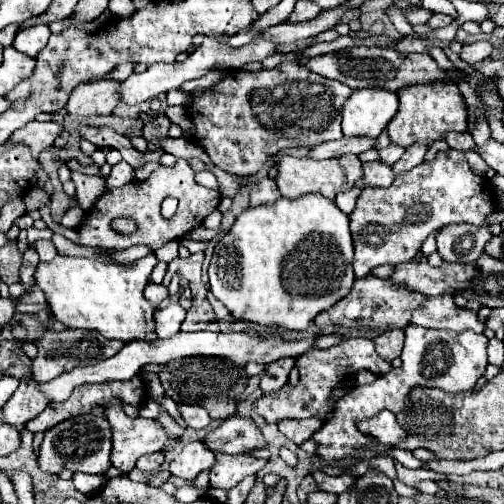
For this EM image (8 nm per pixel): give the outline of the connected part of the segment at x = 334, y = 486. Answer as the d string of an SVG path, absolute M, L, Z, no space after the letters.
M315 470L315 472L313 472L313 478L317 480L319 490L331 492L331 494L343 494L347 488L351 488L351 486L357 482L357 476L353 476L353 474L349 474L349 472L345 472L345 474L341 474L341 476L327 476L327 474Z

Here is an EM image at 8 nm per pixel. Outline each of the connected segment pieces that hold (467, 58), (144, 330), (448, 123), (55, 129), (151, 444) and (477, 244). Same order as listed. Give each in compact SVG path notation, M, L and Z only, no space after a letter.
M481 40L481 42L463 44L459 58L467 64L477 64L477 62L483 62L485 58L489 58L491 54L493 54L493 44L487 42L487 40Z
M57 254L51 262L41 262L35 284L45 292L53 316L67 328L97 330L107 340L155 340L155 306L143 296L149 274L159 260L149 254L133 264L107 264L89 258L69 258Z
M437 82L437 84L419 84L399 90L399 112L387 126L387 134L391 144L409 148L413 144L433 144L443 140L447 132L467 132L467 110L463 108L461 92L451 82Z
M31 120L23 128L15 130L13 136L7 142L9 144L25 144L31 150L31 154L35 158L39 158L39 154L45 148L53 146L53 140L59 136L59 132L63 132L63 126L59 126L57 122L37 122L37 120Z
M111 398L111 402L107 406L103 406L103 412L105 412L105 418L111 426L111 436L113 436L113 448L111 448L111 464L115 468L119 468L121 472L131 472L137 458L143 456L143 454L151 454L151 452L163 452L165 448L169 446L177 446L179 444L179 438L173 438L169 436L163 426L157 422L157 420L147 420L147 418L129 418L125 412L123 412L123 402L119 402L117 398Z
M455 224L437 232L437 252L445 262L475 262L491 238L487 226Z

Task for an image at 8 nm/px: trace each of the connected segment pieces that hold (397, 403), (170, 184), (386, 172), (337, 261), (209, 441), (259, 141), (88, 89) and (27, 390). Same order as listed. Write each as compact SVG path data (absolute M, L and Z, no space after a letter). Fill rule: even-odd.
M415 324L405 328L405 346L401 353L402 364L399 368L391 368L387 374L379 376L373 384L355 386L349 394L337 400L331 418L323 420L321 430L317 430L311 440L317 444L317 454L327 460L343 460L353 456L353 450L365 448L371 444L371 436L363 434L357 428L357 422L377 416L381 410L389 410L399 414L409 404L409 394L417 386L439 388L443 392L459 394L473 390L477 380L483 376L487 368L487 338L475 332L451 332L451 330L429 330ZM423 362L423 372L421 372Z
M177 160L175 166L159 166L147 180L143 182L129 182L123 188L111 188L107 190L91 208L89 222L79 230L81 244L85 246L97 246L97 248L129 248L129 246L149 246L153 250L161 248L166 243L179 240L191 230L199 228L203 224L203 218L211 214L219 206L219 192L199 186L195 182L195 170L189 166L187 160ZM165 196L173 196L179 200L177 214L172 218L161 216L161 200ZM113 218L131 218L137 222L139 230L131 236L117 234L111 228Z
M365 162L363 164L363 178L361 178L361 186L359 188L367 188L367 186L377 186L377 188L387 188L393 184L393 172L391 166L383 164L383 162Z
M305 194L297 200L279 198L267 206L247 208L215 246L209 264L209 282L213 296L227 306L235 320L301 332L317 314L329 310L351 292L355 276L349 216L343 214L333 200L327 200L321 194Z
M241 416L227 418L219 428L215 428L205 436L203 444L211 452L221 452L221 454L243 454L247 450L265 446L261 430L249 418Z
M283 62L277 68L261 72L235 70L207 90L195 90L193 100L189 104L189 114L195 124L195 140L205 148L211 162L229 174L247 176L257 174L267 162L267 158L275 156L285 148L313 148L327 140L339 140L343 136L341 106L351 94L353 90L339 80L327 80L297 62Z
M115 80L95 82L95 84L79 84L73 90L73 94L69 96L65 110L71 118L107 116L113 112L113 108L119 102L117 88L119 88L119 82L115 82Z
M29 380L29 382L21 382L19 388L15 390L15 394L7 400L7 404L1 408L3 412L3 422L11 424L19 430L19 434L23 432L25 424L35 418L45 406L47 400L39 394L37 390L37 382Z

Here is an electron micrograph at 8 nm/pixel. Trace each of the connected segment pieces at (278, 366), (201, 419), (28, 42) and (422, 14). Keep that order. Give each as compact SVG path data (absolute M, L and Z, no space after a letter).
M281 358L281 360L271 362L265 368L263 376L261 376L261 390L263 390L263 394L275 396L279 392L279 388L287 386L289 372L291 372L293 366L295 366L295 360L293 358Z
M179 404L179 414L181 418L185 420L185 424L189 428L195 428L195 430L201 430L201 428L207 428L207 424L211 422L207 410L203 406L189 406L189 404Z
M37 24L37 26L25 26L17 32L15 36L15 42L13 42L13 48L23 52L23 54L29 54L29 56L37 56L43 46L47 44L51 36L51 30L47 24Z
M423 8L411 10L411 12L403 12L403 14L405 14L405 18L409 20L409 24L413 24L413 26L417 26L417 24L427 24L427 20L431 18L431 12L429 12L429 10L423 10Z

